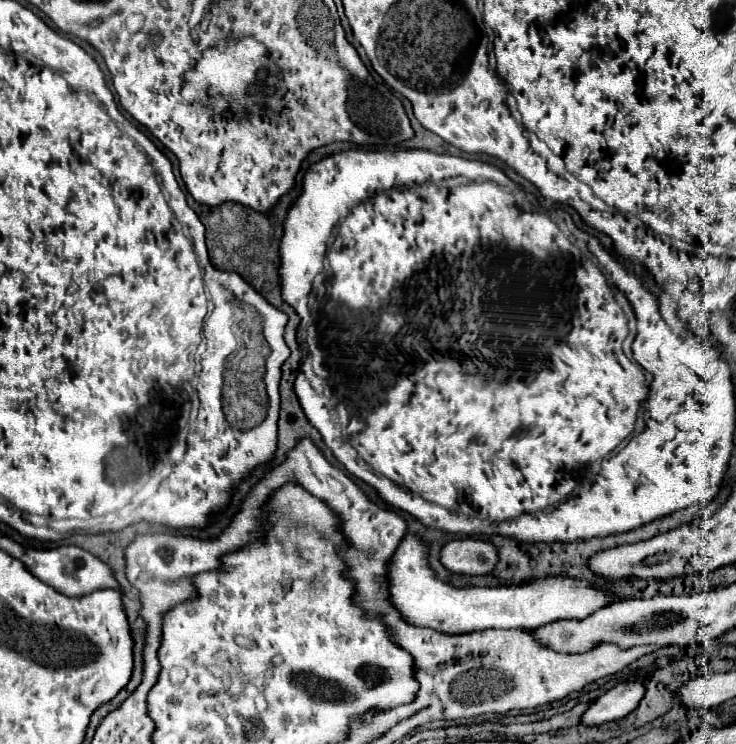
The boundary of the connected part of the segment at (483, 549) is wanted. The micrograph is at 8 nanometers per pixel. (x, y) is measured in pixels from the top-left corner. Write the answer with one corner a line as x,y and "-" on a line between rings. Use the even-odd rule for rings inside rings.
474,538
452,540
440,550
440,562
456,574
490,574
496,568
496,546

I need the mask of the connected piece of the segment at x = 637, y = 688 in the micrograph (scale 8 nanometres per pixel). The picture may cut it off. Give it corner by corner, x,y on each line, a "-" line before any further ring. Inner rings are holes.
630,680
618,684
616,688
608,690
604,696
594,700
588,710
580,716
580,724
596,726
612,720
620,720
638,706
644,696
644,686
638,680

